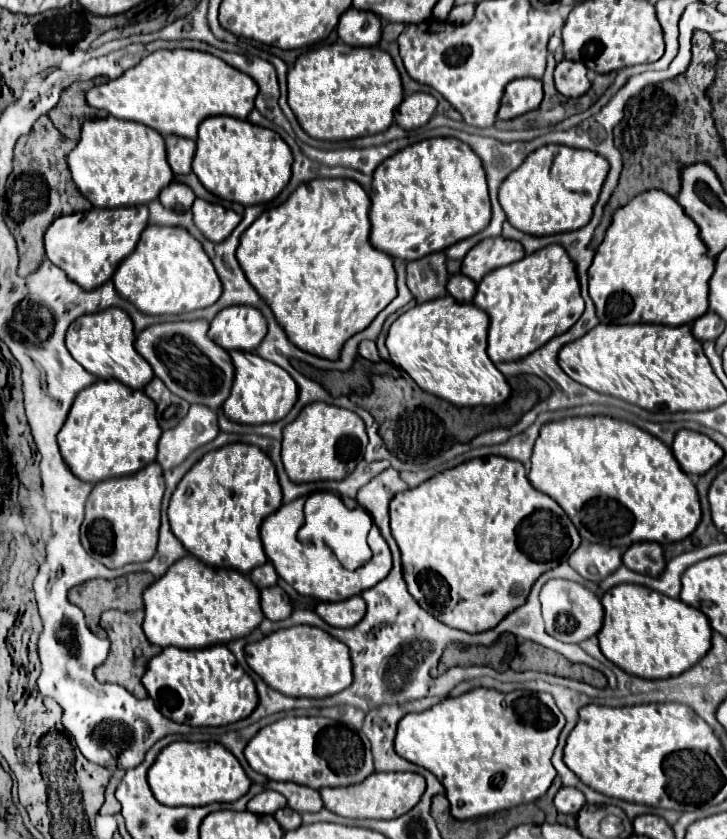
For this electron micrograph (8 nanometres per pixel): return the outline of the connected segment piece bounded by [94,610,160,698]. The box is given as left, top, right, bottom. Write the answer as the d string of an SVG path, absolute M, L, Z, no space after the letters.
M106 610L100 618L100 626L108 632L108 640L110 640L110 652L108 658L104 660L104 664L100 664L94 674L98 682L114 682L124 686L132 696L136 698L146 698L146 690L140 682L146 662L156 656L160 652L160 648L152 642L148 642L148 638L142 632L142 620L144 620L144 612L136 610L136 612L120 612L120 610Z

